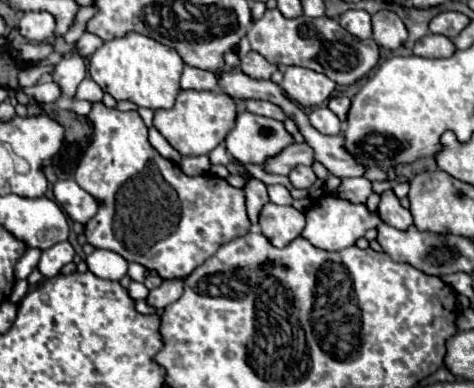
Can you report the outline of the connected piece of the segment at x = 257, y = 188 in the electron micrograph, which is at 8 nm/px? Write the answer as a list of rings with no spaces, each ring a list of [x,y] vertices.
[[[239,173],[245,179],[245,207],[247,207],[247,215],[251,225],[259,223],[259,211],[263,209],[265,203],[269,203],[269,195],[267,195],[267,185],[259,179],[255,179],[249,173]]]

